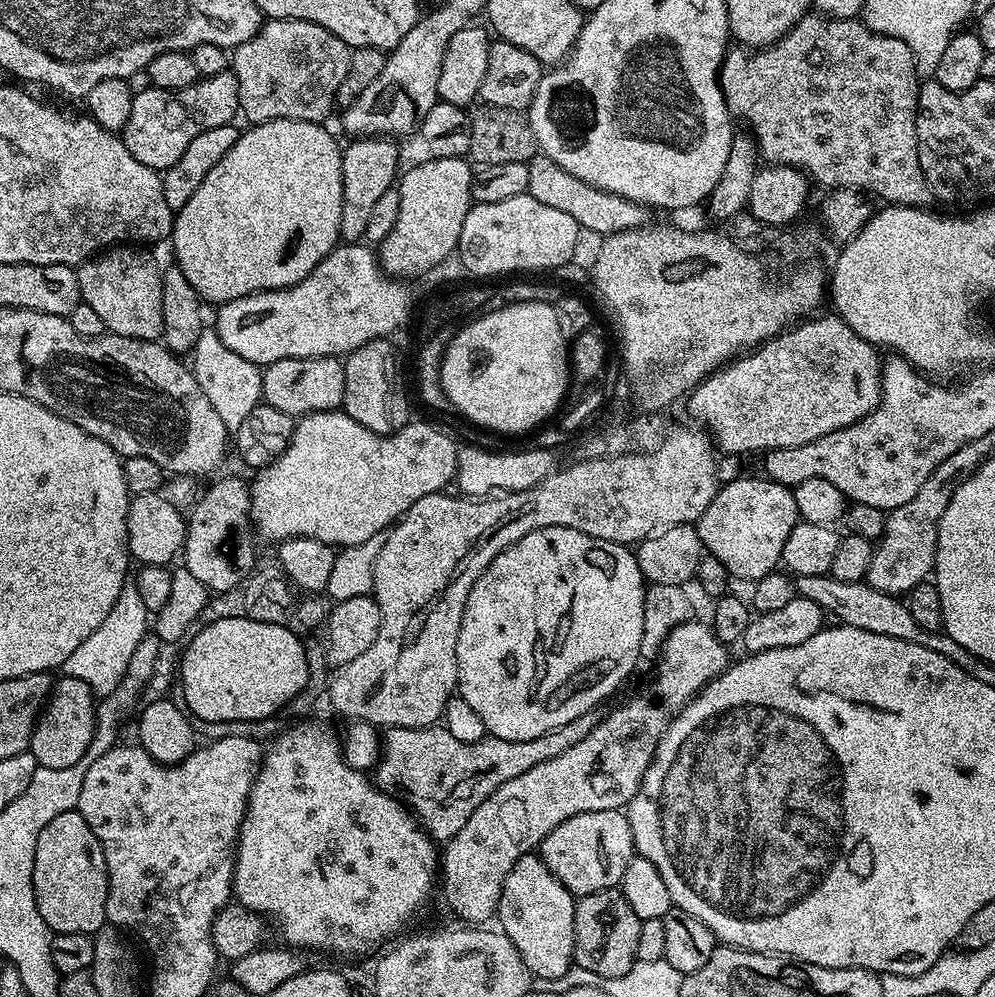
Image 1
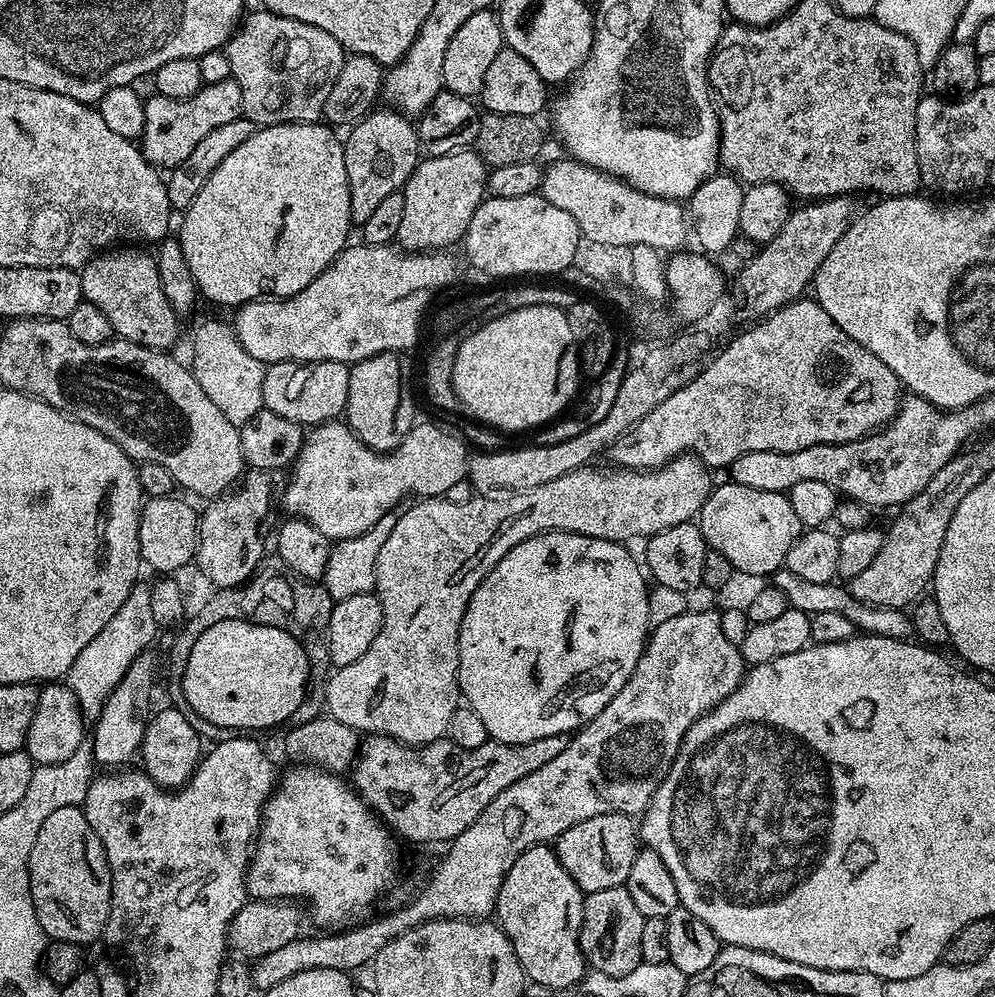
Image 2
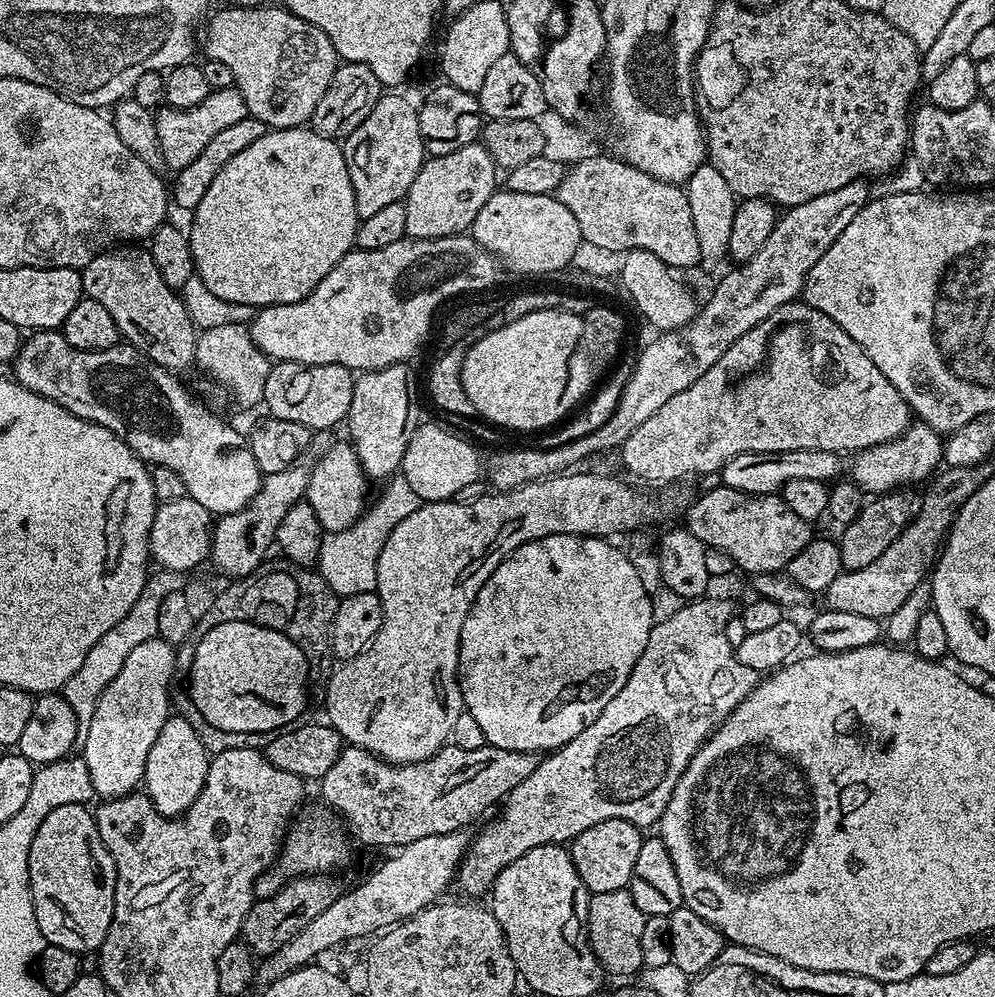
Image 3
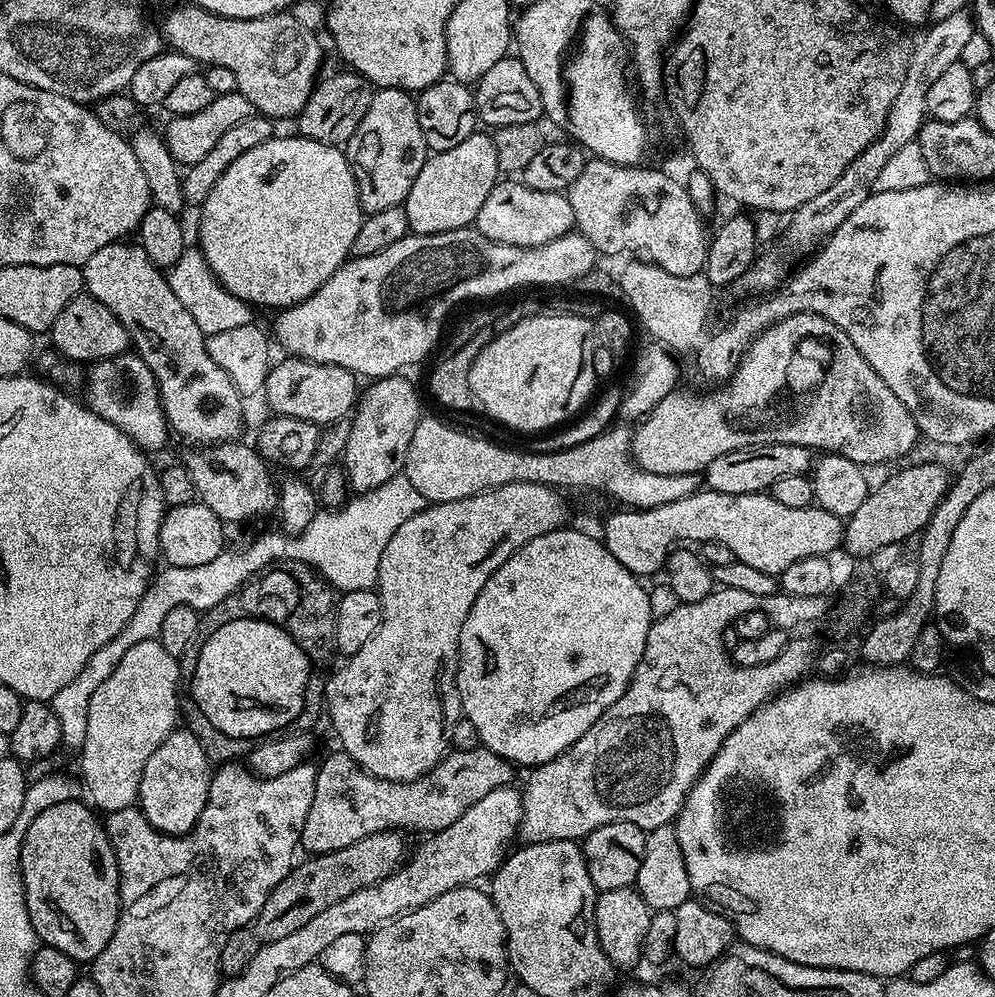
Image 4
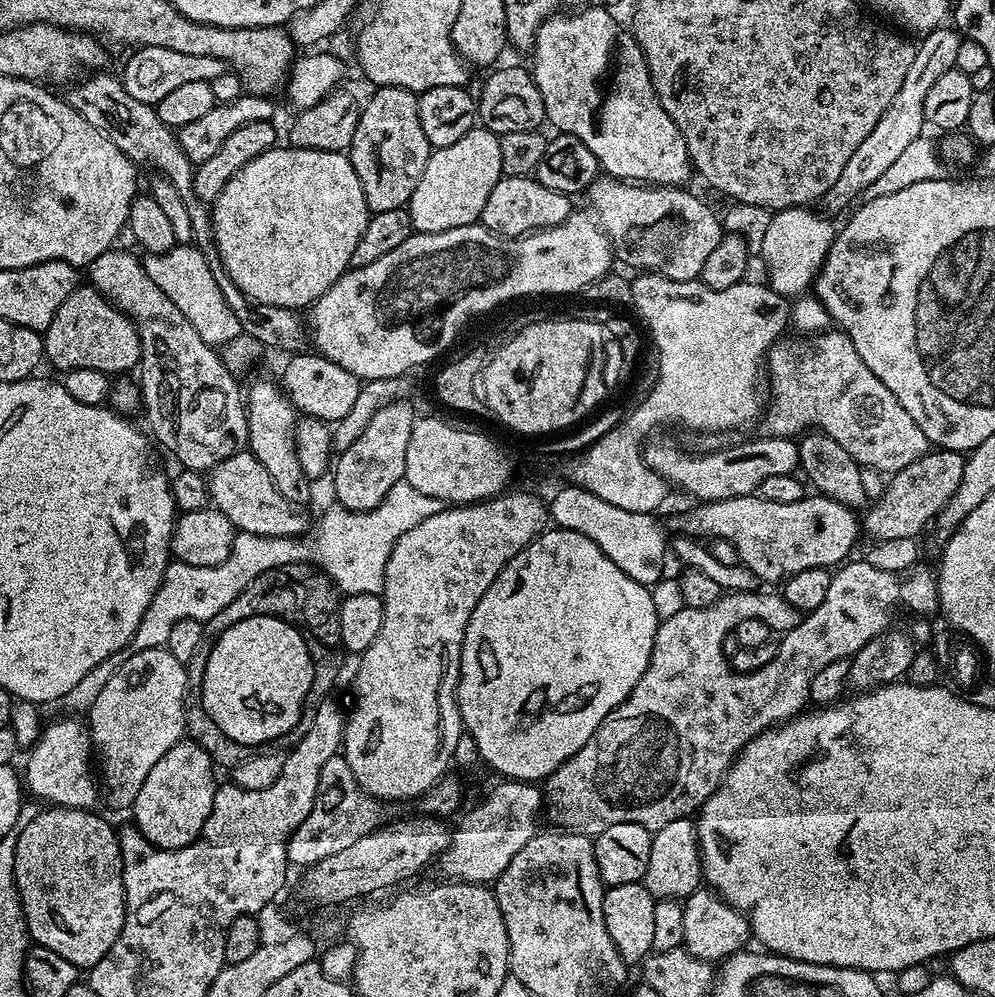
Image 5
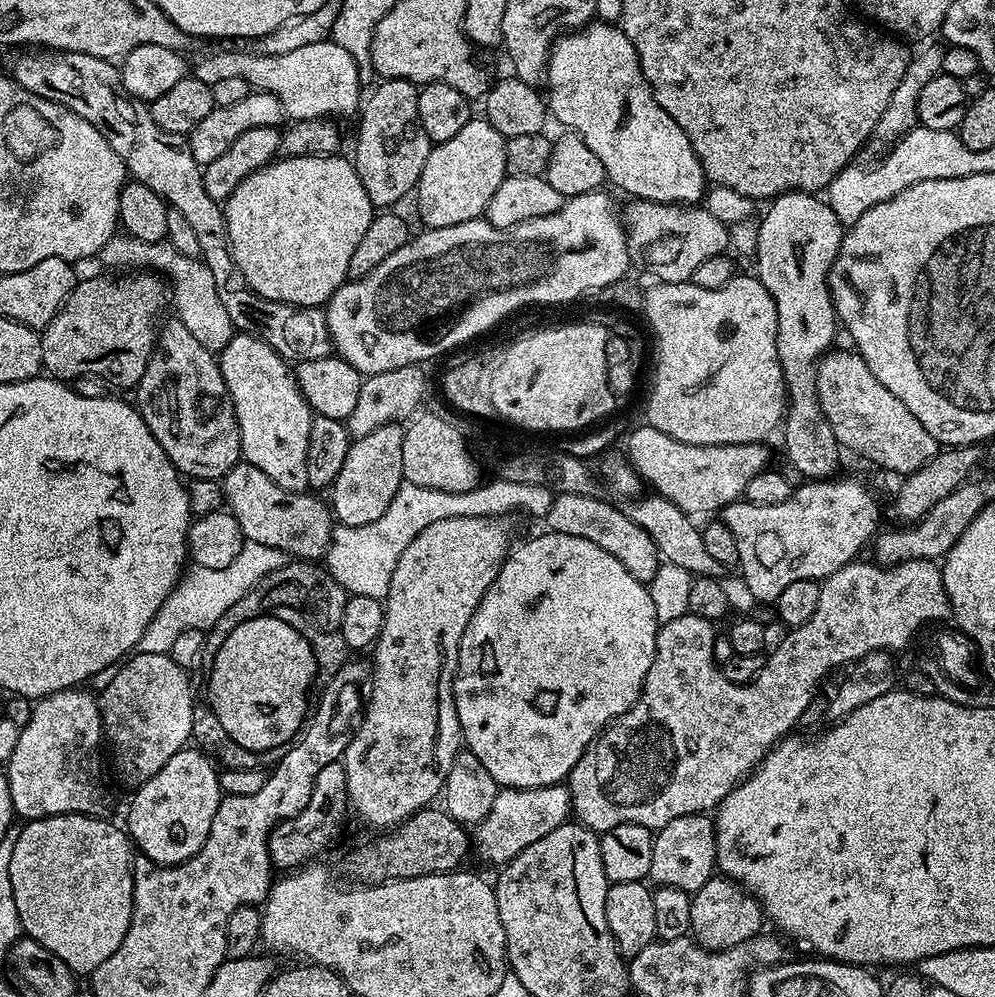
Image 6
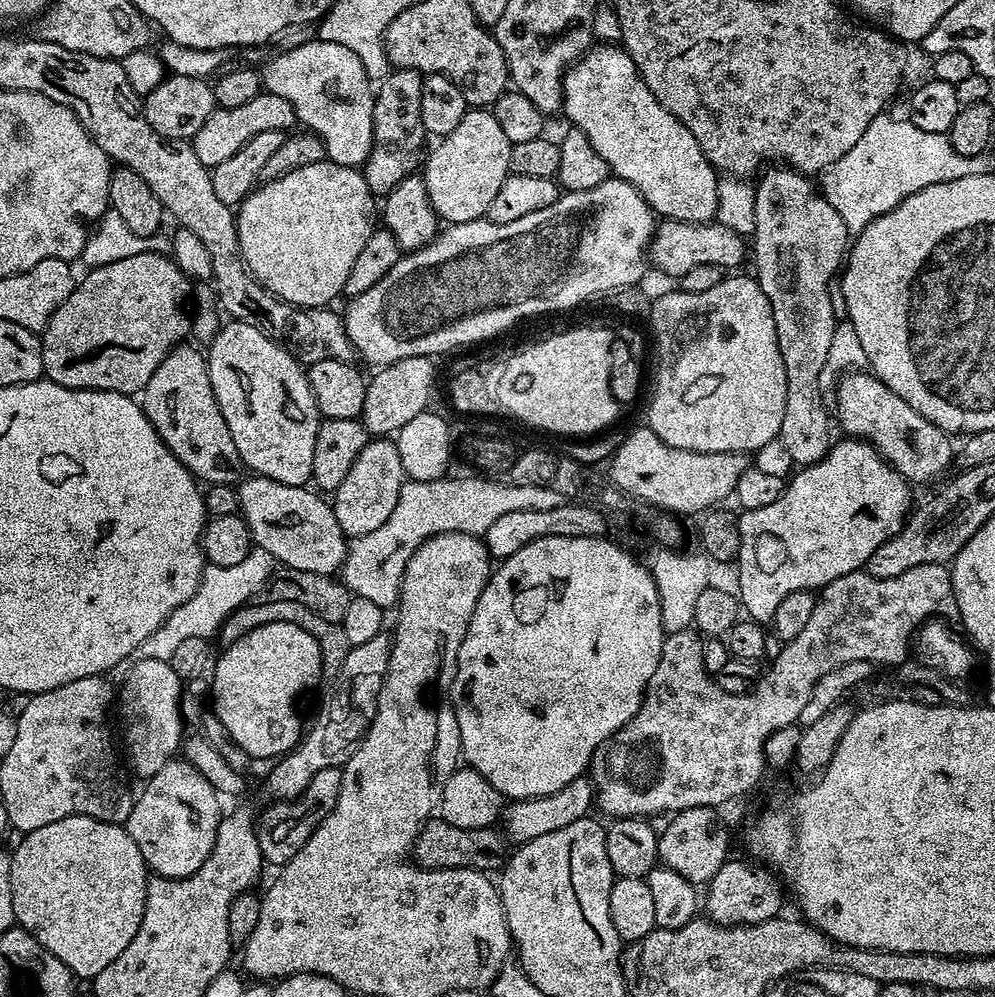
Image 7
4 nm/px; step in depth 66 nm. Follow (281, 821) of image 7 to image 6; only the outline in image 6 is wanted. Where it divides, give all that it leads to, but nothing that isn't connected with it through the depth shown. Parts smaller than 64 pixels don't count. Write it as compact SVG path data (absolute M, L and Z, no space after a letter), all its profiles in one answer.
M337 762L322 766L310 794L310 802L294 818L283 820L268 835L268 853L273 865L280 870L295 870L311 861L323 848L332 844L332 839L340 832L344 824L344 808L349 807L348 787L344 781L344 765Z

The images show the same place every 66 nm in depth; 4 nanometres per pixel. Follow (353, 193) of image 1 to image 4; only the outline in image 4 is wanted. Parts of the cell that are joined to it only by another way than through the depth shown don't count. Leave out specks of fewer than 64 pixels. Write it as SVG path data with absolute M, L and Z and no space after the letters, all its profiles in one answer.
M382 88L373 91L370 106L362 122L358 122L358 130L354 130L354 134L347 142L346 155L358 186L361 213L390 210L390 206L403 205L410 194L410 186L414 186L414 178L418 178L418 170L422 170L430 155L426 138L422 138L422 126L418 126L418 110L413 93L404 92L401 88Z

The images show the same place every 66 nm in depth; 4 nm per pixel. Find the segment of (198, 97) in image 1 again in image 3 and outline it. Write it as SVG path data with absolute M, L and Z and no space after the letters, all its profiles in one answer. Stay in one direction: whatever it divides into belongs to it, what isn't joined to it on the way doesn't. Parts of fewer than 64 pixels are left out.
M234 86L231 88L214 88L208 91L206 98L198 102L198 106L189 108L169 108L161 107L155 113L156 130L158 132L158 142L164 155L164 163L172 170L178 170L182 166L190 166L202 150L221 130L227 130L229 126L235 126L242 122L242 118L248 116L246 102L242 99L242 94Z

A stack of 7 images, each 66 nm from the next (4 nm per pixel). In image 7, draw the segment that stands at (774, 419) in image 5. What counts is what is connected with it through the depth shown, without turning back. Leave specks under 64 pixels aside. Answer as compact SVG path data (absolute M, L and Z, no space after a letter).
M852 370L847 374L839 377L840 385L836 388L836 408L834 404L834 416L840 424L845 428L849 437L857 440L865 440L867 444L873 444L891 464L892 469L898 474L902 474L909 485L928 484L931 480L936 480L948 468L948 463L954 460L954 444L950 441L949 433L944 432L938 426L934 426L934 422L930 422L926 418L922 418L922 414L918 414L918 410L914 410L914 406L910 406L910 402L902 402L902 398L898 398L898 394L894 394L894 390L890 390L885 384L872 375L868 370Z

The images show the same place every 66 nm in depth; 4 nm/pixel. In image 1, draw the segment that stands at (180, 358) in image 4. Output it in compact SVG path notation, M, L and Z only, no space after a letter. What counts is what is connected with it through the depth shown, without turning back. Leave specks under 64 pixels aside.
M112 246L107 250L101 251L99 254L87 259L83 264L76 268L76 277L78 278L78 286L80 287L80 298L83 303L88 304L100 317L104 323L105 329L113 336L125 336L126 338L138 338L139 340L155 340L159 341L164 334L164 315L162 314L162 271L161 265L156 265L150 257L147 256L147 251L141 250L136 246Z

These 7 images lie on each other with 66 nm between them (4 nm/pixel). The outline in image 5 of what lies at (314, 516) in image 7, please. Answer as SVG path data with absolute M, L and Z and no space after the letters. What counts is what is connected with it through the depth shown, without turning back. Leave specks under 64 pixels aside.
M251 451L236 452L226 458L217 468L211 469L207 482L211 503L226 514L233 529L263 536L302 536L309 527L310 520L300 513L303 511L297 505L278 494L274 478L266 474L266 466L262 466Z

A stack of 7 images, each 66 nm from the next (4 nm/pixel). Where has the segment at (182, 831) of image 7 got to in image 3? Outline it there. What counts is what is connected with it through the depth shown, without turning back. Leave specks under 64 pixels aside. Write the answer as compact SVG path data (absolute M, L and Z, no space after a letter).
M169 715L146 757L143 791L163 816L183 816L185 810L194 802L194 798L198 798L198 794L202 792L209 759L210 753L202 746L194 726L190 726L190 722L186 722L182 715Z

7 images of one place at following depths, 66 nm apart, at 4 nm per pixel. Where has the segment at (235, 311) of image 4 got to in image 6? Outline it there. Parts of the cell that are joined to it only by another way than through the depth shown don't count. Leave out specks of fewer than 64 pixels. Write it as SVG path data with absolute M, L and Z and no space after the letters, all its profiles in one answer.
M118 232L106 242L98 257L99 263L110 266L112 270L122 270L124 266L138 266L137 269L153 271L168 279L172 287L172 304L176 306L176 316L180 319L186 330L206 349L218 354L235 336L236 331L230 322L230 314L226 311L218 290L215 289L215 281L211 276L210 268L203 259L188 258L178 254L172 243L160 240L158 243L142 242L125 232Z

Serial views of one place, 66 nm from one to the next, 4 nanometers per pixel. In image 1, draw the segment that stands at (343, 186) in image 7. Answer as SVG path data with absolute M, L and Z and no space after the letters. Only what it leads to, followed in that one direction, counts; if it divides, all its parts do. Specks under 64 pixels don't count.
M268 120L264 124L254 124L245 127L240 133L238 142L230 146L230 151L226 153L226 158L206 174L202 186L190 194L190 202L182 206L182 210L175 213L172 222L172 234L170 245L172 252L176 255L175 267L186 274L186 282L198 290L200 299L212 306L228 304L231 300L237 300L243 296L249 296L255 292L272 292L275 288L293 288L306 274L318 266L318 262L325 260L332 249L341 243L340 227L342 226L342 151L341 145L336 145L336 140L324 129L323 123L314 120Z

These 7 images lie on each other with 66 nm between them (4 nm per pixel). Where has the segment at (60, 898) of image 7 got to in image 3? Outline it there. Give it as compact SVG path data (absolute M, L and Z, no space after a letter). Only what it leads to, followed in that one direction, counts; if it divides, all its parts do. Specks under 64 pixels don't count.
M82 804L58 806L58 810L50 810L42 826L38 826L38 834L34 834L34 842L30 842L30 858L28 873L30 874L30 890L34 898L34 918L38 918L38 930L42 930L45 944L62 946L62 950L70 950L77 954L95 953L110 930L110 922L114 918L114 890L116 889L116 867L114 858L110 858L110 850L102 842L102 834L98 834L96 817Z

